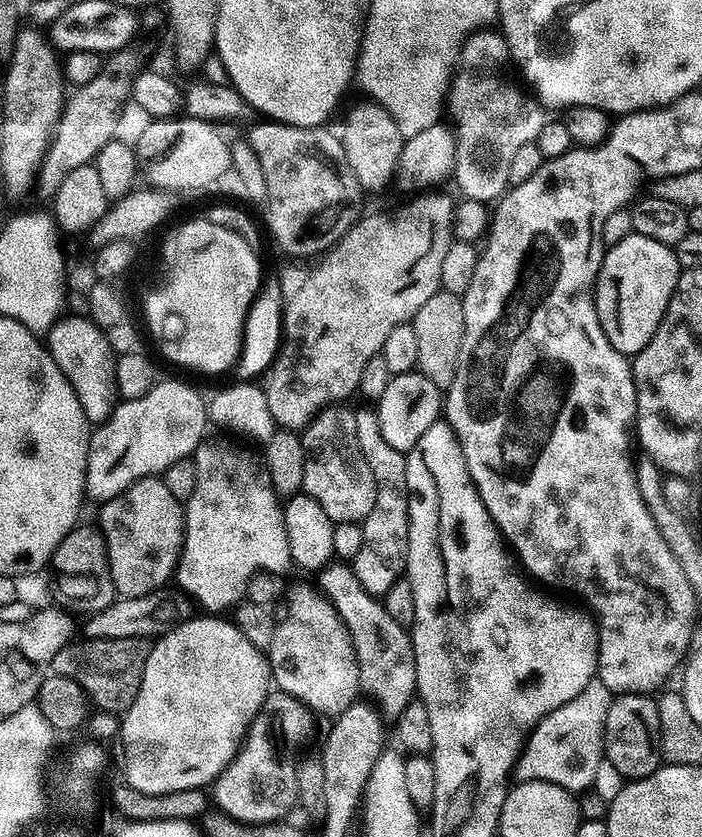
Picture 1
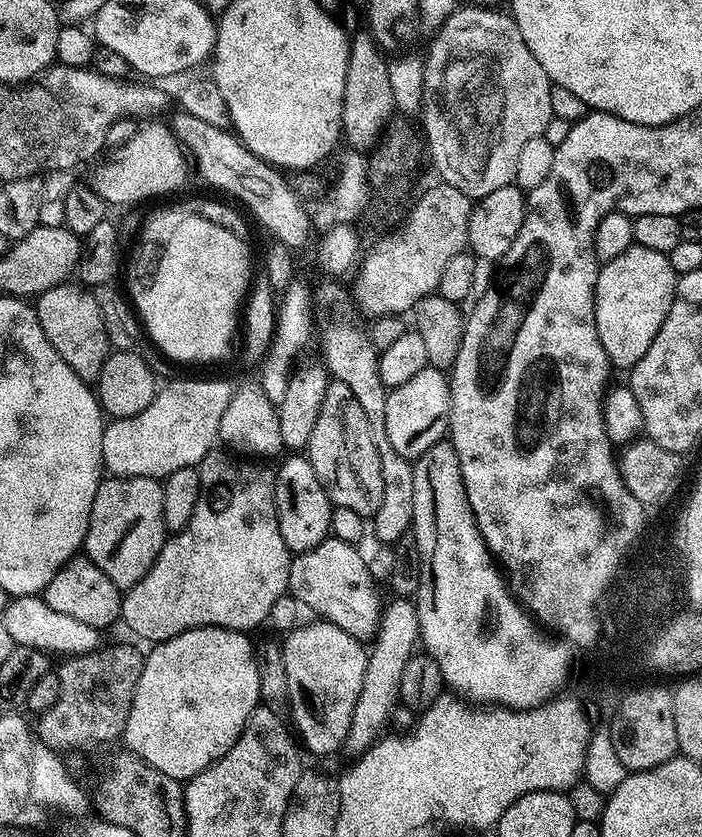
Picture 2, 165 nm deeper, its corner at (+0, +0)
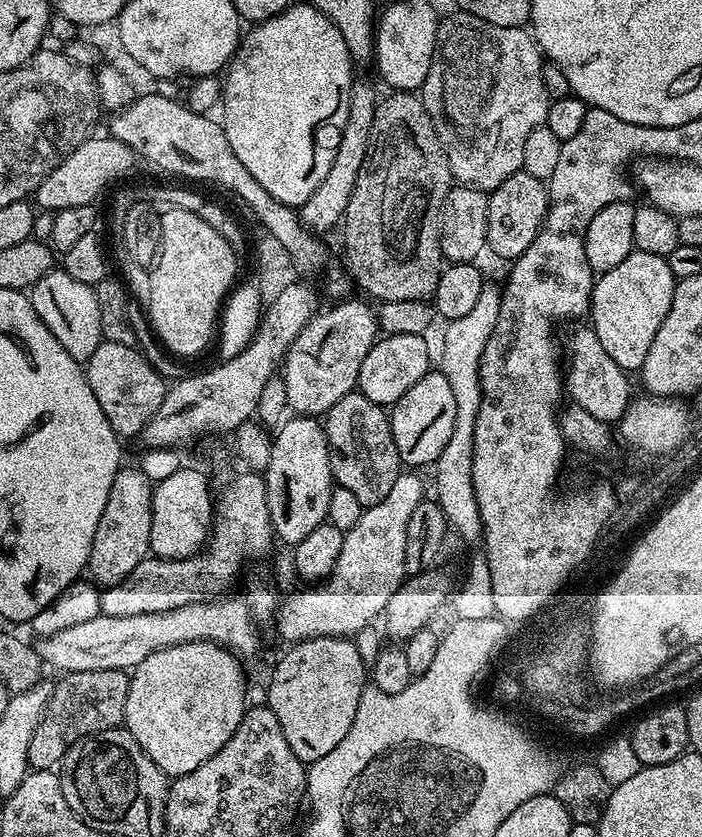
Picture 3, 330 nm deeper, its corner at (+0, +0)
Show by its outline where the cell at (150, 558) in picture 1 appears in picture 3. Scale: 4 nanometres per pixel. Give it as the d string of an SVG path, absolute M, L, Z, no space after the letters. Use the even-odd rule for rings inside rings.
M121 467L114 478L114 486L110 486L110 498L106 498L106 510L102 510L102 518L98 518L98 530L94 530L94 546L90 546L90 558L86 569L87 575L97 585L109 588L138 562L150 556L150 514L152 513L152 489L154 481L144 473L143 467Z

